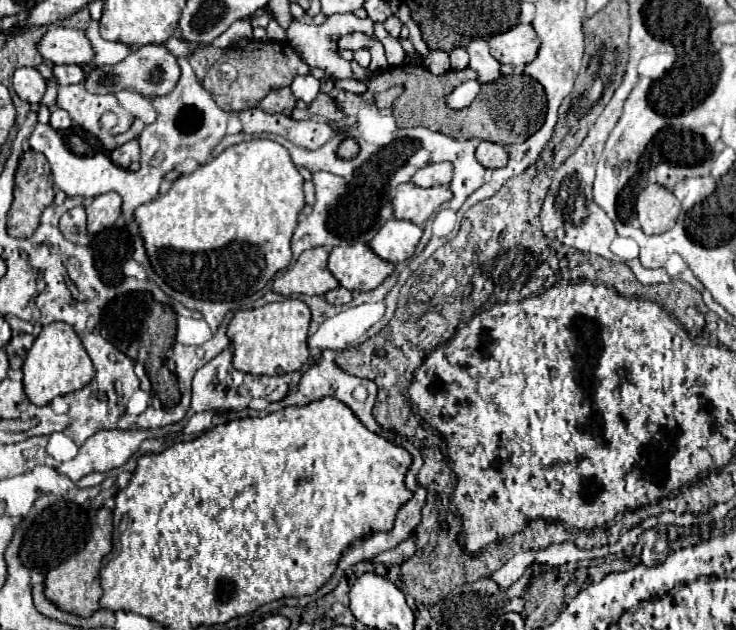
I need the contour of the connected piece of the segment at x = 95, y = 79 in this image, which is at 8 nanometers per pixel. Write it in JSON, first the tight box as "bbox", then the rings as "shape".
{"bbox":[85,44,179,98],"shape":[[[147,44],[147,46],[133,50],[123,62],[115,66],[103,66],[103,68],[95,68],[93,72],[89,72],[85,80],[85,88],[91,94],[115,94],[119,90],[133,90],[141,96],[155,98],[155,96],[169,94],[175,88],[177,80],[179,80],[179,66],[177,66],[175,56],[167,52],[165,46]]]}

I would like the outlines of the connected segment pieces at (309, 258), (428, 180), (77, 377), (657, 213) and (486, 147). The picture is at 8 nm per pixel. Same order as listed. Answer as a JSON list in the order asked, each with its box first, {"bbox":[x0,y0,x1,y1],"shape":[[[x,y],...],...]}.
[{"bbox":[273,248,339,296],"shape":[[[311,248],[305,250],[297,262],[287,268],[281,276],[273,280],[273,292],[277,294],[317,294],[323,296],[325,292],[339,286],[333,274],[327,270],[327,256],[325,248]]]},{"bbox":[411,162,451,188],"shape":[[[439,162],[439,164],[427,164],[425,168],[417,170],[415,176],[411,178],[413,184],[421,188],[431,188],[431,186],[443,186],[449,184],[451,180],[451,164],[449,162]]]},{"bbox":[23,322,95,406],"shape":[[[53,322],[43,326],[41,334],[35,338],[33,346],[29,348],[23,364],[23,390],[27,398],[35,406],[49,404],[55,396],[65,396],[69,392],[81,390],[87,386],[95,376],[93,364],[75,334],[75,330],[65,322]]]},{"bbox":[617,184,681,242],"shape":[[[651,184],[641,190],[635,200],[635,214],[632,220],[617,221],[619,236],[635,236],[635,242],[643,240],[643,234],[663,234],[673,228],[681,210],[681,202],[673,192],[659,184]]]},{"bbox":[475,140,507,170],"shape":[[[481,140],[477,144],[475,156],[477,156],[479,164],[483,164],[485,168],[491,168],[491,170],[493,168],[503,168],[507,164],[507,150],[505,150],[505,146],[495,144],[495,142]]]}]

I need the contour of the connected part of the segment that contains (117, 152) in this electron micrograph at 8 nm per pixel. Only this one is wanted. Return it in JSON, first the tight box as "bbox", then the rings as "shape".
{"bbox":[109,140,139,168],"shape":[[[131,140],[131,142],[115,148],[109,156],[111,156],[111,160],[113,160],[117,166],[129,168],[131,162],[139,160],[139,142],[137,142],[137,140]]]}

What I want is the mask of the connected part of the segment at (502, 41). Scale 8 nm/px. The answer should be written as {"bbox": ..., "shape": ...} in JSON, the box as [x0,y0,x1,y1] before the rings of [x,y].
{"bbox":[489,24,539,64],"shape":[[[517,24],[511,30],[489,38],[491,56],[501,64],[529,64],[539,50],[539,38],[531,24]]]}

